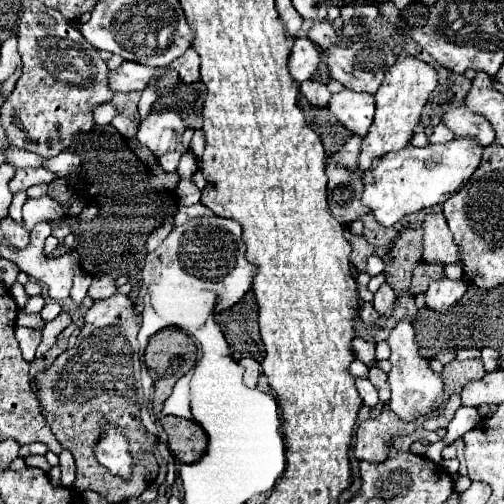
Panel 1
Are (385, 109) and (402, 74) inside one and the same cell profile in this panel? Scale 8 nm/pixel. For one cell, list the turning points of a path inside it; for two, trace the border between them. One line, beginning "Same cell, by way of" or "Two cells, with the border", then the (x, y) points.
Same cell, by way of (396, 105)

